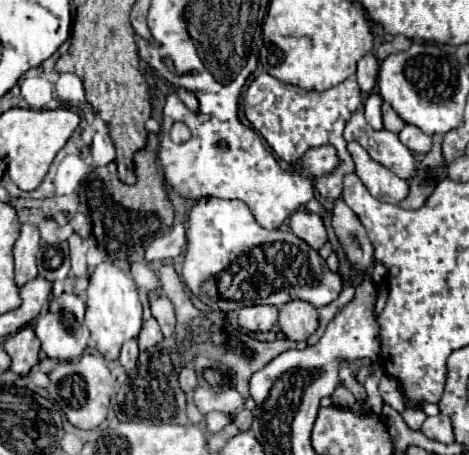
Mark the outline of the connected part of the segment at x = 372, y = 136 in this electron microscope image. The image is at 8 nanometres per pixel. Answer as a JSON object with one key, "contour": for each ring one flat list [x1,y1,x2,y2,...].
{"contour":[[355,112,351,116,351,122,345,126,345,138,347,142,359,142,375,162,383,164,385,168,393,170,397,176,409,180,415,174,415,160,407,146,401,144,399,136,389,130,375,130,371,128,363,118,363,112]]}

